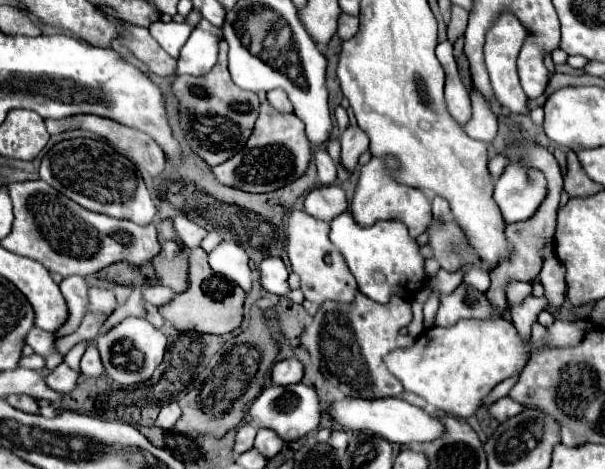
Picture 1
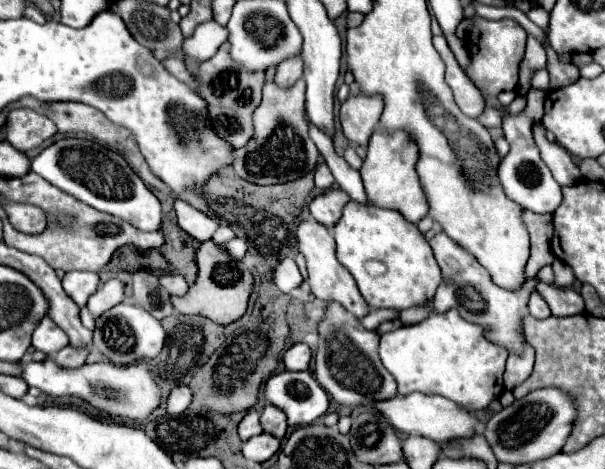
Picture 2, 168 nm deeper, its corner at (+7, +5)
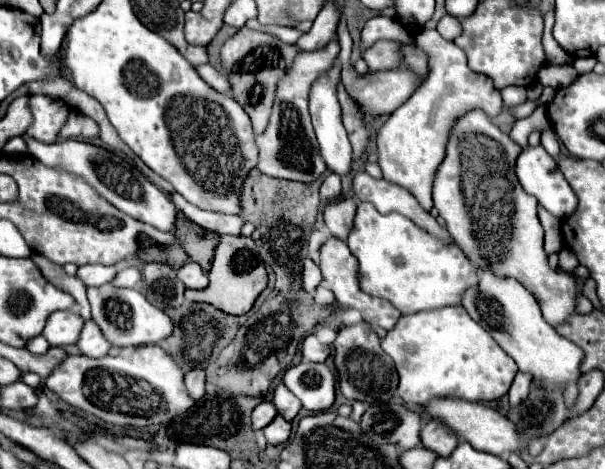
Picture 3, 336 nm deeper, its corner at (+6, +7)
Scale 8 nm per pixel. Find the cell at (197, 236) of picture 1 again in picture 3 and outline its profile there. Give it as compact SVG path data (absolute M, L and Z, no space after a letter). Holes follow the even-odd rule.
M173 192L171 194L171 200L173 204L177 206L177 210L181 210L191 222L199 224L201 228L205 230L211 230L211 232L217 232L217 234L233 234L233 236L239 236L241 234L241 228L245 224L245 220L241 216L227 216L227 214L221 214L221 212L207 212L207 210L201 210L193 204L189 204L181 194Z

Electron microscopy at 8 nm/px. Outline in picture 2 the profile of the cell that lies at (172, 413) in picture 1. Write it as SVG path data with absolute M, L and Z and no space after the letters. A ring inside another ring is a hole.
M176 386L176 388L170 392L168 400L166 400L166 414L170 414L170 416L182 414L182 412L188 408L190 400L192 400L190 388L188 388L188 386Z

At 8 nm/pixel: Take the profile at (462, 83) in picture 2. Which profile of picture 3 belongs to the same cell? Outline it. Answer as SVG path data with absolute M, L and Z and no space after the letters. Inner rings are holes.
M423 28L417 34L415 44L427 54L429 74L415 94L381 126L377 132L377 148L379 166L385 180L407 188L425 210L431 210L433 178L437 174L437 166L441 166L445 160L447 136L455 126L455 120L475 108L495 118L503 110L503 98L493 86L493 80L469 70L465 52L453 42L445 40L437 30Z

